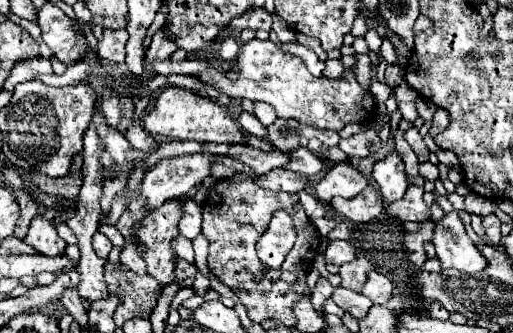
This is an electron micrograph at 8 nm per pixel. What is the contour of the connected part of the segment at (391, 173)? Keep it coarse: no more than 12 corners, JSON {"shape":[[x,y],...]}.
{"shape":[[396,150],[374,164],[386,202],[408,188],[404,162]]}

